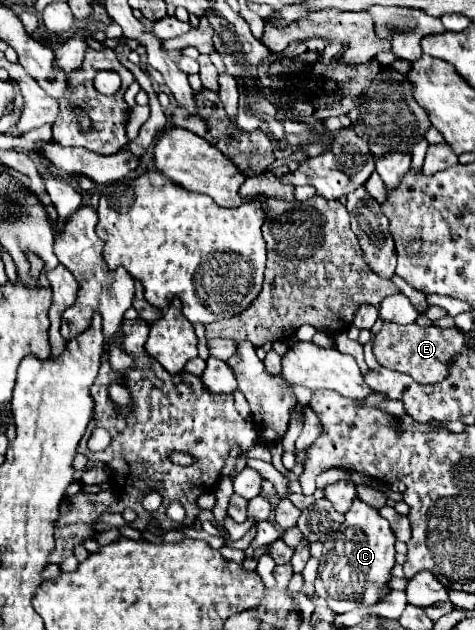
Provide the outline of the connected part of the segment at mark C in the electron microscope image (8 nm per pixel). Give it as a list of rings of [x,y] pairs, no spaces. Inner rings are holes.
[[[354,499],[354,505],[346,513],[346,521],[338,531],[336,541],[324,545],[318,579],[314,583],[316,593],[324,597],[328,607],[336,613],[348,611],[348,603],[376,603],[386,595],[384,583],[390,579],[390,569],[394,567],[394,543],[394,531],[390,523],[380,517],[378,509],[360,499]]]

